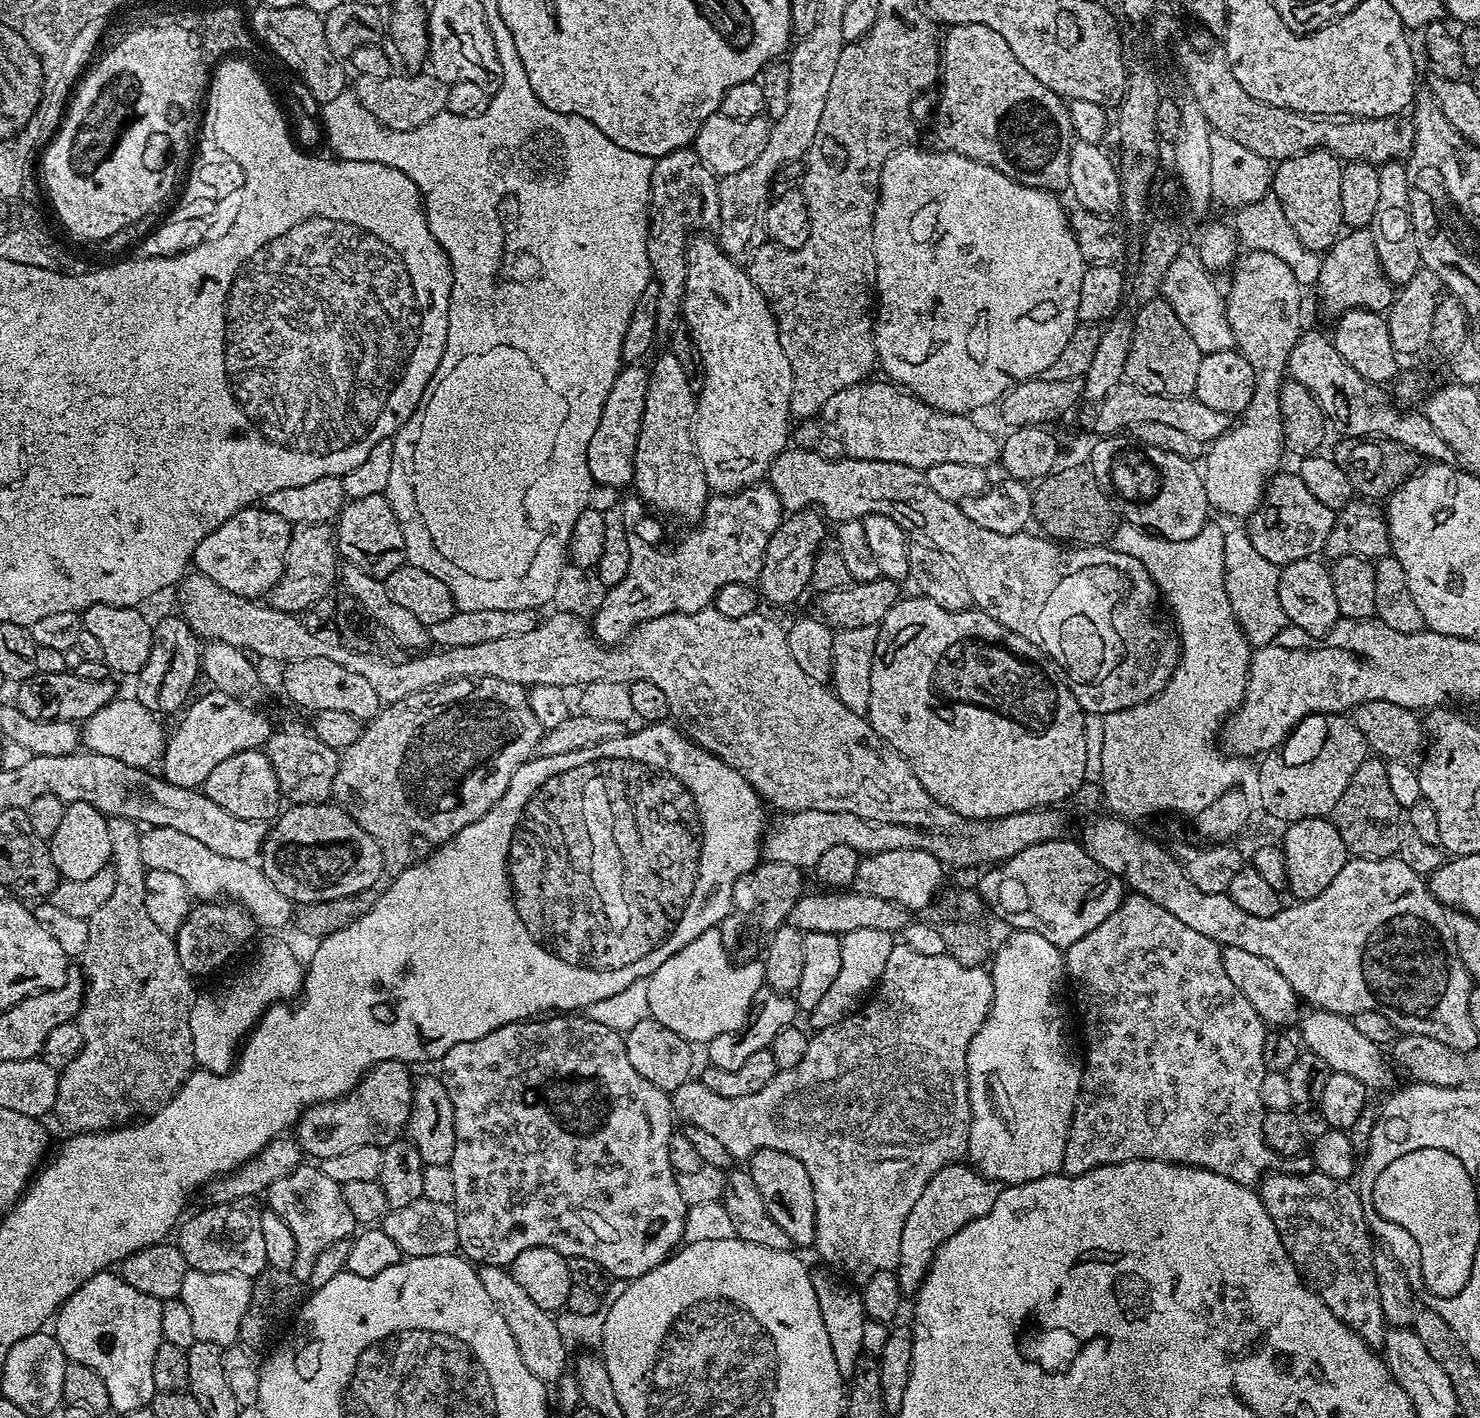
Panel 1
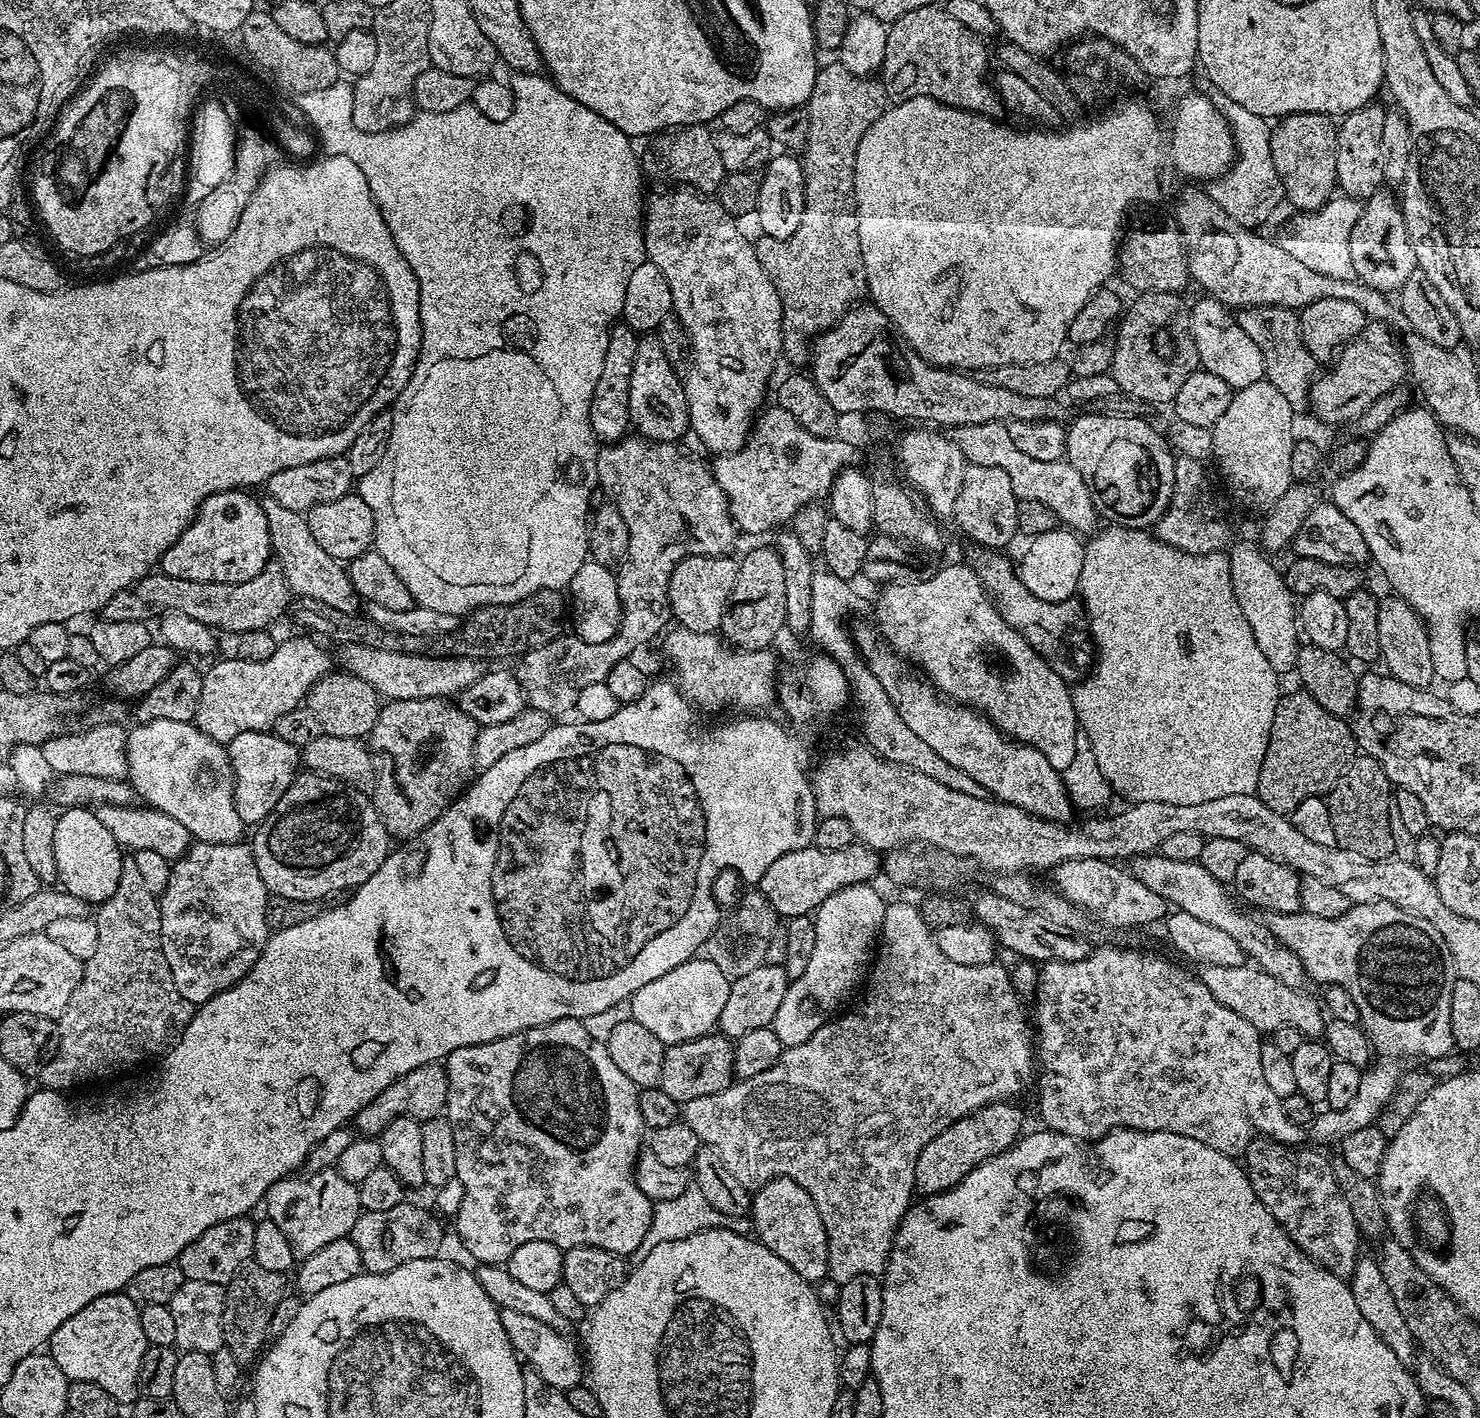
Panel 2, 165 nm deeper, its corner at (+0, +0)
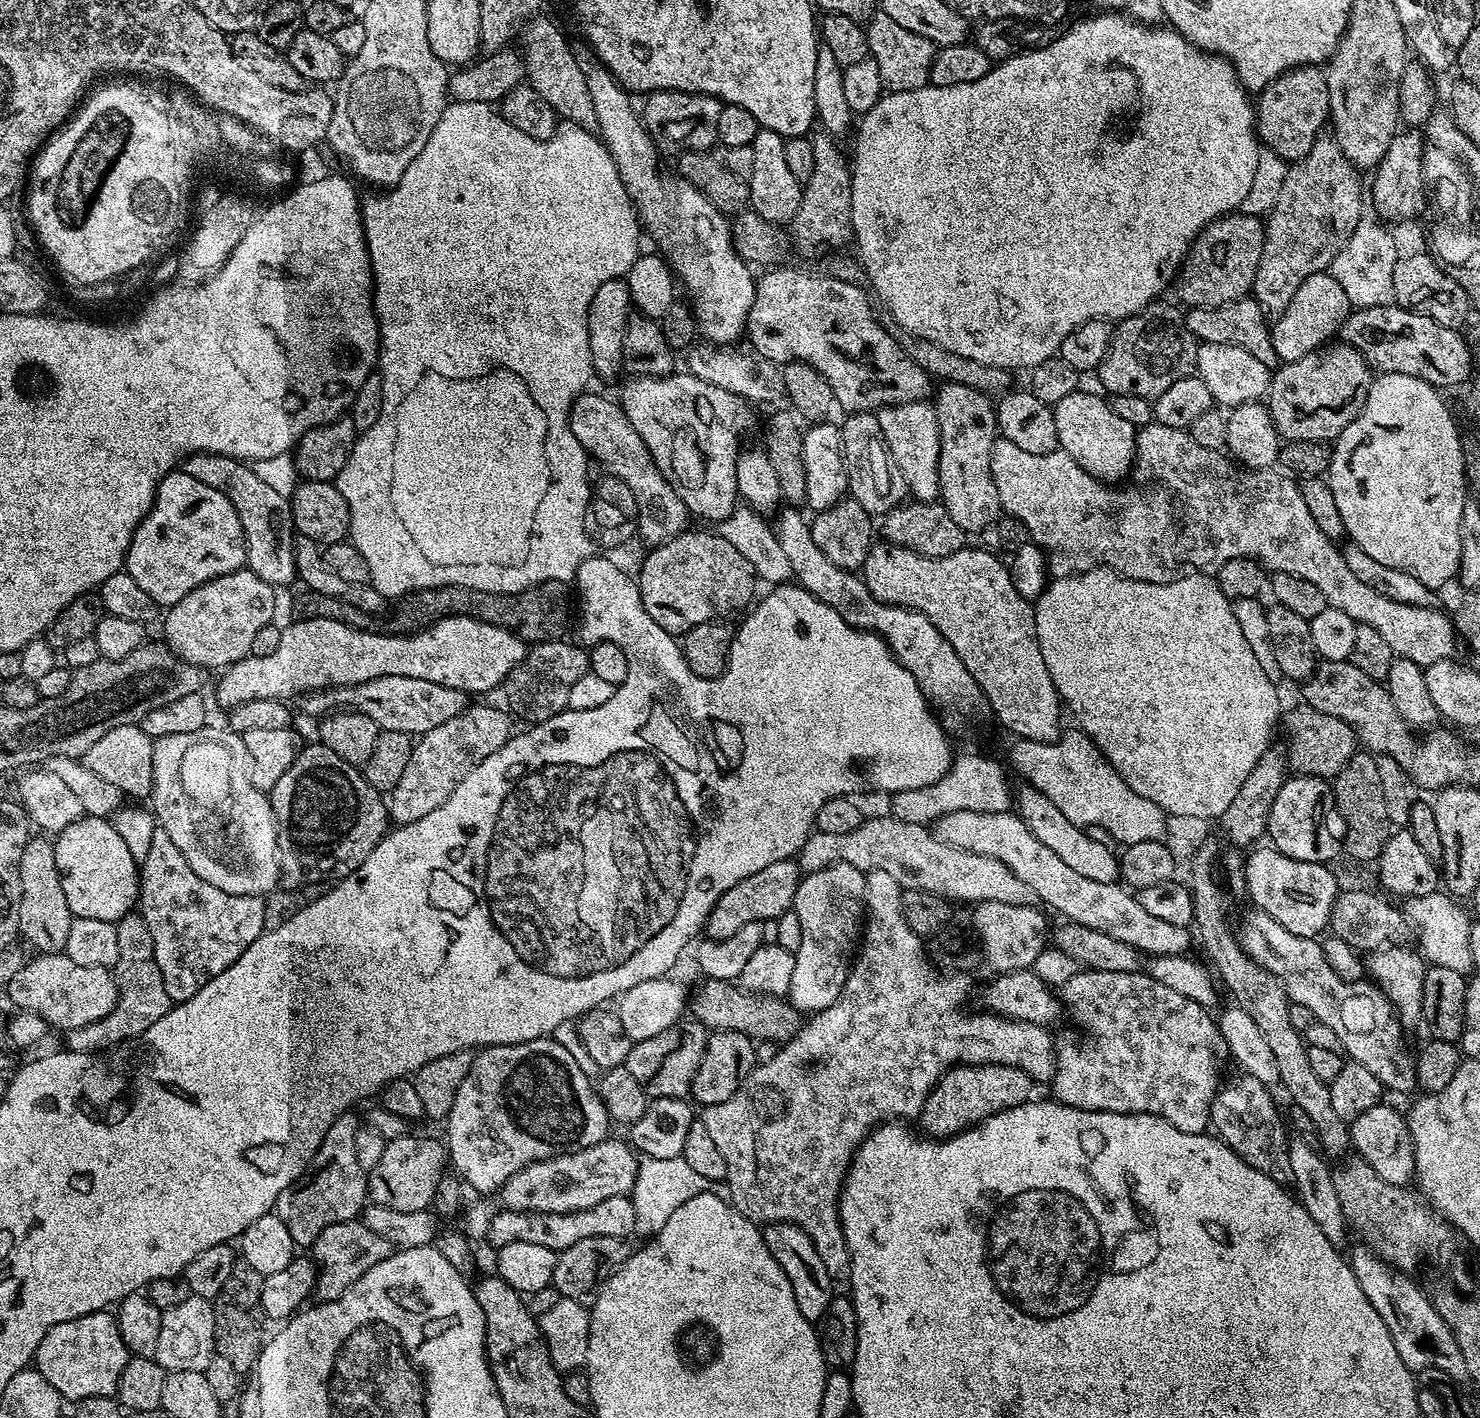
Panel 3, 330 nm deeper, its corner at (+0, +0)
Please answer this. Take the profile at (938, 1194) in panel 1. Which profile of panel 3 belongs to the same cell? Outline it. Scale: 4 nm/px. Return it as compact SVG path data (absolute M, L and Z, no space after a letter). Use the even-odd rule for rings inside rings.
M958 1064L948 1069L934 1085L922 1106L918 1124L932 1138L956 1136L1002 1110L1029 1104L1031 1100L1037 1099L1036 1088L1037 1081L1026 1074L1024 1068L1005 1064Z

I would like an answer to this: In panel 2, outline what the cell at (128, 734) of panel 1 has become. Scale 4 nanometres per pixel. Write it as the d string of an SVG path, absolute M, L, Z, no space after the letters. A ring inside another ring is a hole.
M155 720L145 724L137 723L136 729L128 732L128 774L127 779L132 791L140 796L149 808L158 808L170 814L170 818L178 818L182 826L192 836L193 841L202 844L234 844L246 832L242 818L238 818L238 810L234 806L234 782L232 781L232 763L228 757L228 749L210 738L201 728L192 722L170 722Z

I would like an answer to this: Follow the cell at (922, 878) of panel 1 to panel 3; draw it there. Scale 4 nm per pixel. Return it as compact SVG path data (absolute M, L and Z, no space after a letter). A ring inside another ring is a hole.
M790 859L774 862L774 866L766 866L766 870L758 870L758 874L750 874L750 878L738 882L738 886L730 886L730 890L726 890L726 894L722 894L710 910L706 925L707 939L725 940L730 938L730 934L742 930L742 926L750 926L750 922L778 920L783 912L791 909L801 879L802 873L797 861Z

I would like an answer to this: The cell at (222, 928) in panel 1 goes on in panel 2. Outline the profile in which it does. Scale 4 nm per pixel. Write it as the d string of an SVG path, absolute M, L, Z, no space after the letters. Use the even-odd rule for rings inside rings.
M196 842L173 863L170 882L158 898L161 910L161 950L166 954L167 965L170 966L182 998L195 1006L205 1004L222 990L237 984L254 966L254 962L258 962L270 935L266 918L269 895L247 843Z

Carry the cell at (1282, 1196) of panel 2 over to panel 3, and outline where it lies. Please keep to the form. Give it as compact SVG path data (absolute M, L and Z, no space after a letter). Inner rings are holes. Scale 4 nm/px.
M1236 1074L1232 1081L1225 1083L1212 1099L1211 1127L1215 1135L1223 1140L1228 1147L1239 1154L1254 1170L1274 1178L1278 1183L1287 1185L1290 1180L1288 1167L1289 1133L1282 1114L1276 1110L1272 1101L1269 1085L1258 1082L1258 1078L1250 1078Z

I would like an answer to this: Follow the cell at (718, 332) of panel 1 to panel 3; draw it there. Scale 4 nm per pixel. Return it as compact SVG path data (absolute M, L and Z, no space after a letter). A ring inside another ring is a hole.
M588 50L577 51L578 66L582 66L582 75L586 78L586 86L590 90L590 99L594 102L594 114L598 135L608 147L608 153L614 158L614 166L618 166L618 174L626 186L628 196L636 205L638 219L654 239L660 243L659 251L666 254L666 259L679 283L688 291L687 299L696 316L697 333L705 341L717 346L732 346L736 339L746 332L750 306L754 306L757 277L752 276L753 269L749 261L736 252L736 244L732 240L732 225L729 217L711 204L711 202L688 180L679 174L663 172L660 160L656 157L657 145L648 133L641 113L632 105L633 97L610 74L610 70Z

